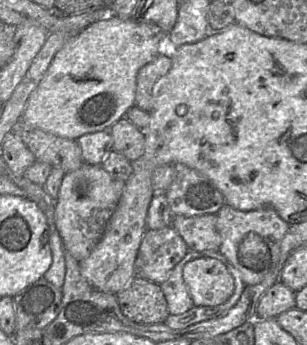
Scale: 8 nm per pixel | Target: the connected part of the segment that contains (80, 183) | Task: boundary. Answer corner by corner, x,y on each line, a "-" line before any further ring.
83,163
78,169
64,175
55,201
55,225
65,250
78,262
87,258
101,239
108,220
121,197
124,185
124,180
113,178
100,164

